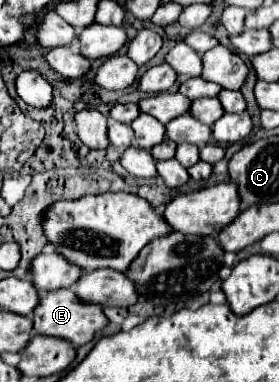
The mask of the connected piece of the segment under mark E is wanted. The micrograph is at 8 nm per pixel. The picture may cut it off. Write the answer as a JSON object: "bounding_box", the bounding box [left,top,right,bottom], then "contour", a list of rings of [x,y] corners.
{"bounding_box":[33,288,109,346],"contour":[[[63,288],[63,290],[51,290],[47,294],[41,294],[41,304],[35,308],[35,316],[33,316],[33,328],[39,334],[47,334],[47,336],[59,336],[69,340],[73,346],[83,346],[89,340],[93,340],[95,332],[103,330],[109,324],[105,312],[101,306],[95,304],[87,304],[81,302],[79,298],[75,298],[75,292],[71,288]]]}

